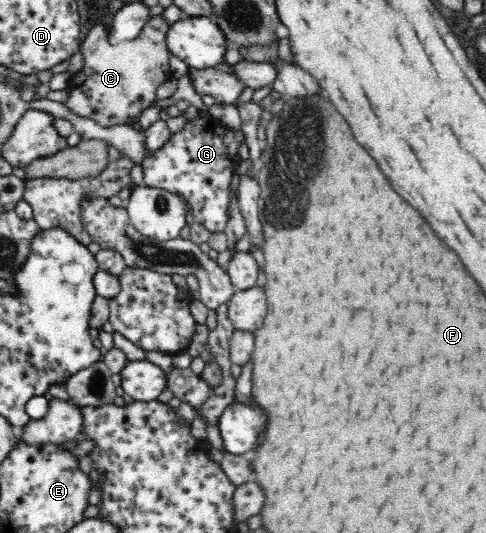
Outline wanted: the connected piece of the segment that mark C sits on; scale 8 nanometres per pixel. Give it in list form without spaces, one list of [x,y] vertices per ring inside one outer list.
[[[162,16],[154,17],[146,22],[136,39],[117,44],[108,41],[107,26],[95,25],[89,29],[79,46],[83,67],[70,78],[64,89],[68,92],[67,99],[60,104],[76,116],[88,118],[105,128],[138,122],[142,111],[157,101],[157,89],[171,77],[171,53],[166,45],[168,28]]]

